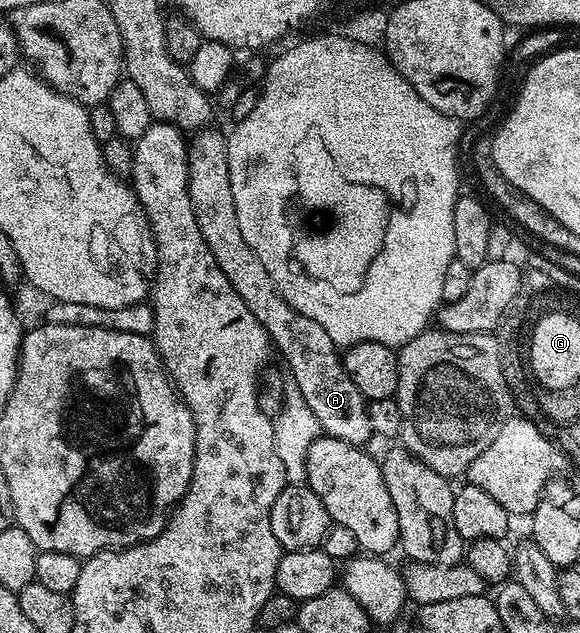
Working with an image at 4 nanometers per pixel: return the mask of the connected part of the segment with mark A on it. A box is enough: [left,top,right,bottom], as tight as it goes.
[188,131,373,447]

